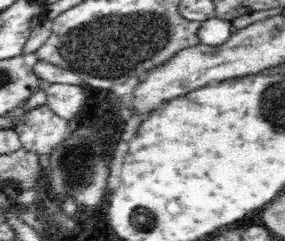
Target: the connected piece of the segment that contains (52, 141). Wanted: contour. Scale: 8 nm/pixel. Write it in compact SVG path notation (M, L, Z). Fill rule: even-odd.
M47 104L31 108L16 121L22 148L49 156L68 136L68 120L57 116Z

